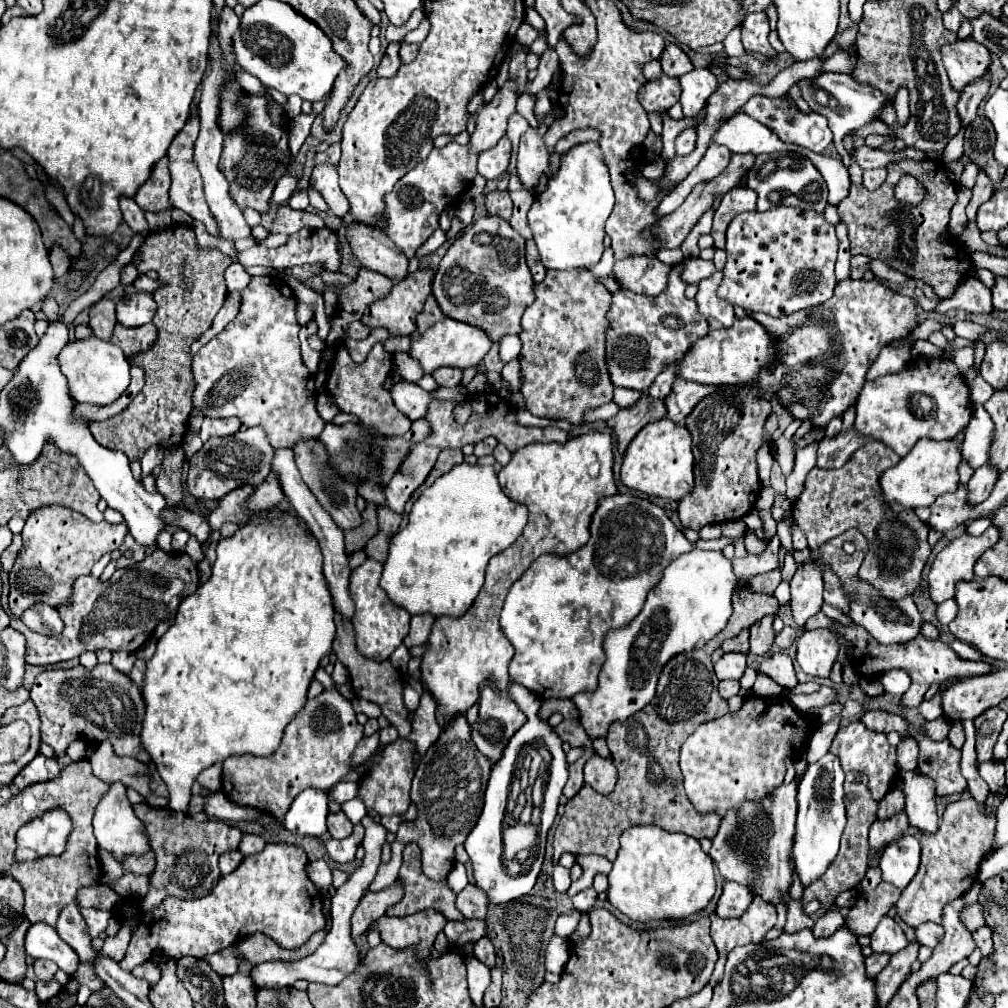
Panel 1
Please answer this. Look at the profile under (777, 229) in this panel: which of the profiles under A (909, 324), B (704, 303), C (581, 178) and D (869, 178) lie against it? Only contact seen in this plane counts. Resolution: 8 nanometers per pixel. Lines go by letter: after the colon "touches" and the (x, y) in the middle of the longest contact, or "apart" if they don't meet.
A: touches (796, 311)
B: touches (718, 290)
C: apart
D: apart

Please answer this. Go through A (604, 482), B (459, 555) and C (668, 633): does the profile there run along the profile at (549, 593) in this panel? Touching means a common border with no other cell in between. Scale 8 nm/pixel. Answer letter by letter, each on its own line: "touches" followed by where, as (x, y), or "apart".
A: touches (527, 569)
B: apart
C: touches (627, 624)

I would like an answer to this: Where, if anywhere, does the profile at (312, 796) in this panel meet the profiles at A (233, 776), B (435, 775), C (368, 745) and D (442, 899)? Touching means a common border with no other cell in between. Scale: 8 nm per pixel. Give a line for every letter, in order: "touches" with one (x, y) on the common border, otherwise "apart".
A: touches (298, 795)
B: apart
C: apart
D: apart

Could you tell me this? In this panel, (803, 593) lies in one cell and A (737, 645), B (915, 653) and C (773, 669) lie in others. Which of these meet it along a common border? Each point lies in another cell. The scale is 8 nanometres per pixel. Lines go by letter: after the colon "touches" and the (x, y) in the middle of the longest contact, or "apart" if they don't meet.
A: apart
B: touches (808, 617)
C: apart

